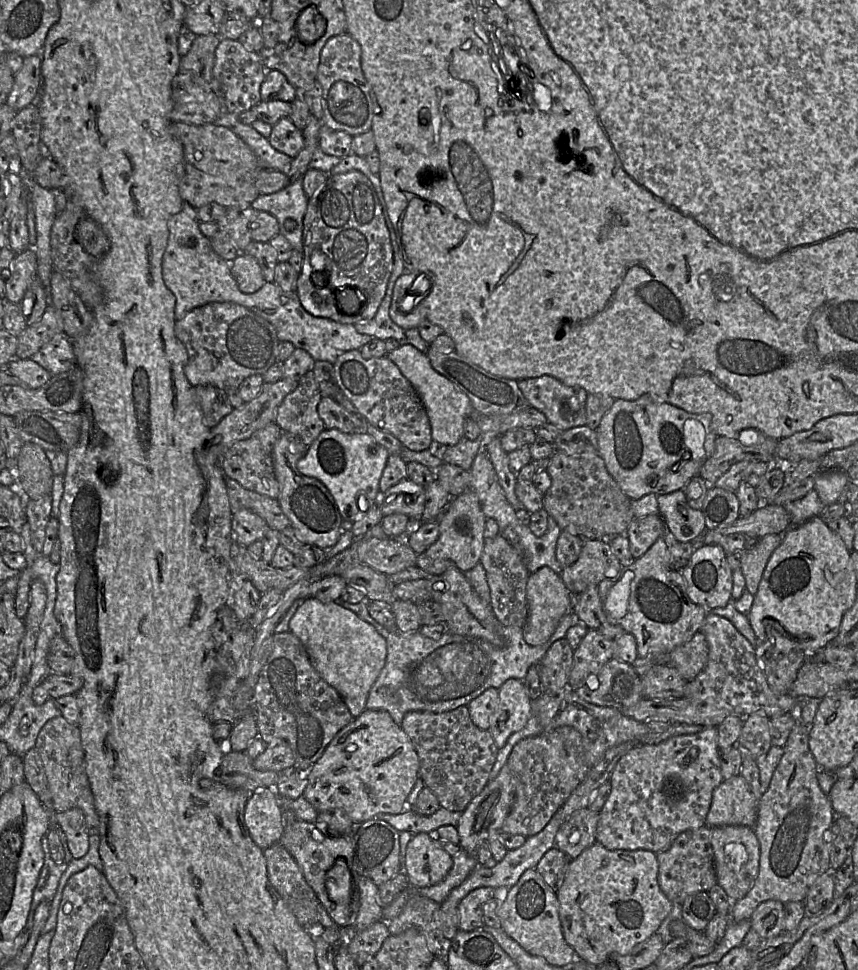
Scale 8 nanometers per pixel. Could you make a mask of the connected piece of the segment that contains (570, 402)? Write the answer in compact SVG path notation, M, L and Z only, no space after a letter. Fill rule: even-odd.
M550 375L517 380L517 384L530 406L544 413L549 423L562 431L586 425L586 400L588 392L580 386L567 386Z

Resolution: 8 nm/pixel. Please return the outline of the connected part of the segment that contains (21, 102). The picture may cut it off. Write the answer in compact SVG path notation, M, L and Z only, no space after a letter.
M24 57L23 65L14 75L13 88L7 98L7 104L16 112L30 105L36 98L40 86L41 57Z

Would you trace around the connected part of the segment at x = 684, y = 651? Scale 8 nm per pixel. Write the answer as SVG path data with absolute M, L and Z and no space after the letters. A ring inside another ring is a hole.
M698 631L692 639L669 654L669 665L675 668L687 682L693 680L706 666L708 644L704 634Z

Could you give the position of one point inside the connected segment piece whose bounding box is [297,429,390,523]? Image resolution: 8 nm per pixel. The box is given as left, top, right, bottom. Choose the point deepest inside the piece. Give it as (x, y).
(350, 465)

